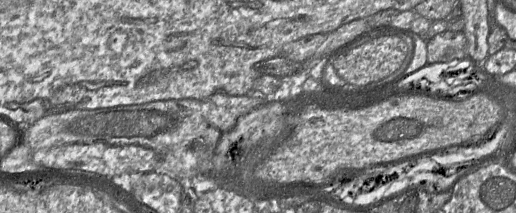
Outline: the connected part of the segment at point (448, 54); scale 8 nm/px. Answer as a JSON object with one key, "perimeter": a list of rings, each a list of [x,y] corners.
{"perimeter":[[[446,30],[427,41],[427,64],[449,63],[467,58],[467,39],[463,31]]]}

